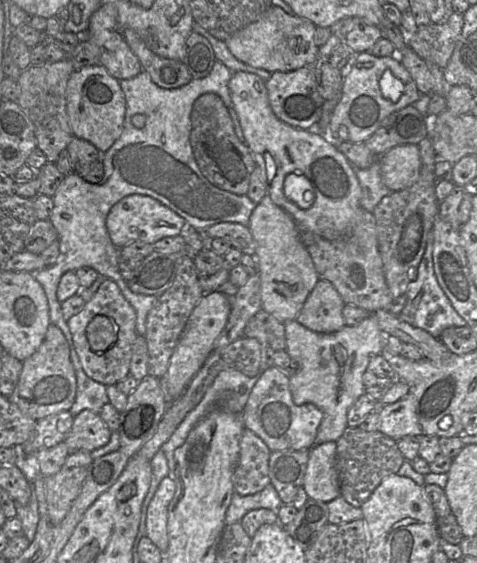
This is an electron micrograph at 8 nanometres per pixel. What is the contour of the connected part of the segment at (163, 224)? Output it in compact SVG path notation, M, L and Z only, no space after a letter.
M140 194L123 197L113 205L106 217L110 239L119 249L135 241L153 244L165 237L181 235L185 223L186 220L169 207L150 196Z

